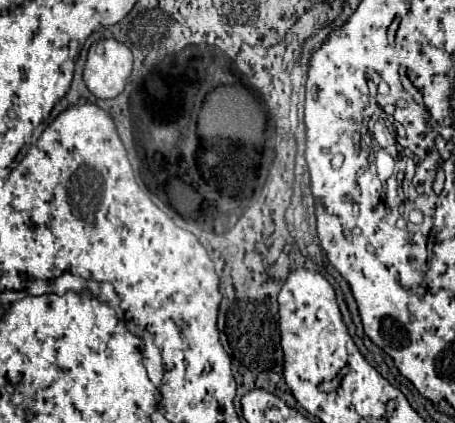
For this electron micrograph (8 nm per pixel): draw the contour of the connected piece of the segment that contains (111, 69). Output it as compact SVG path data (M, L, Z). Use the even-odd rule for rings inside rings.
M101 39L89 49L89 57L85 63L85 85L97 99L115 99L133 67L131 51L115 41L115 39Z

